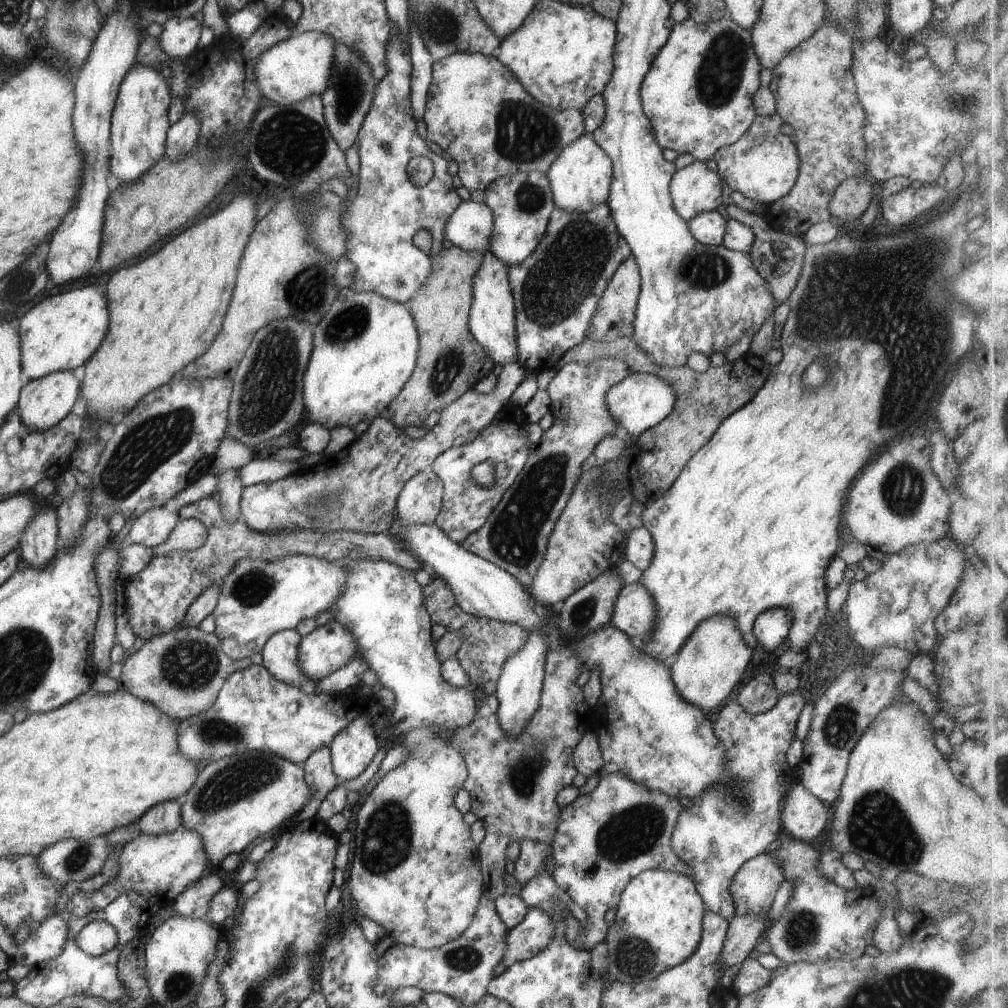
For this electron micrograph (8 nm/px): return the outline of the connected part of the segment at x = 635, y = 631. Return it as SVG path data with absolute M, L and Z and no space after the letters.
M640 582L627 584L618 595L610 624L625 632L636 648L649 640L655 628L657 608L649 590Z

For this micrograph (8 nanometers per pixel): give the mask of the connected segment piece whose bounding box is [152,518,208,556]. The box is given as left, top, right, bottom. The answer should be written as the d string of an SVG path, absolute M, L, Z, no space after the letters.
M183 519L170 532L168 540L152 550L157 556L169 554L173 550L196 550L204 545L207 536L207 530L199 520Z

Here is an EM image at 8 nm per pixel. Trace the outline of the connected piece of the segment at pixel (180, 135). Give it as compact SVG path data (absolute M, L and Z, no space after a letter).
M193 113L185 115L171 125L170 132L167 133L167 146L164 158L172 162L183 159L197 148L199 137L199 120Z

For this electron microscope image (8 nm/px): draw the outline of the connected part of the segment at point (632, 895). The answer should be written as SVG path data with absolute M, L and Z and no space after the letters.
M648 869L637 874L624 887L614 922L609 924L605 938L608 947L608 972L616 981L636 984L650 981L664 971L688 960L698 948L702 934L702 919L708 911L698 894L695 882L685 874Z

